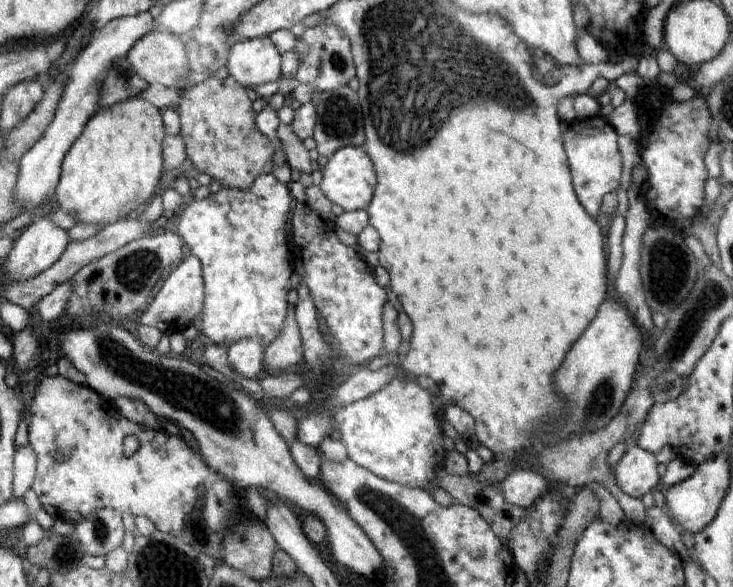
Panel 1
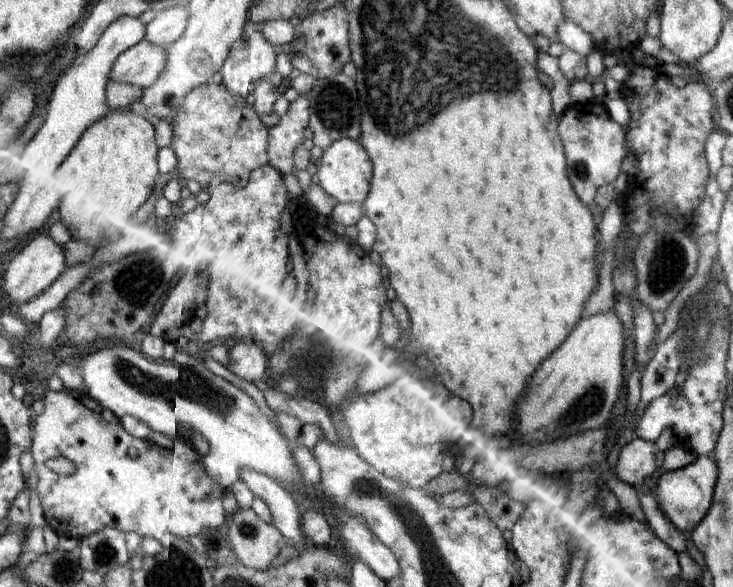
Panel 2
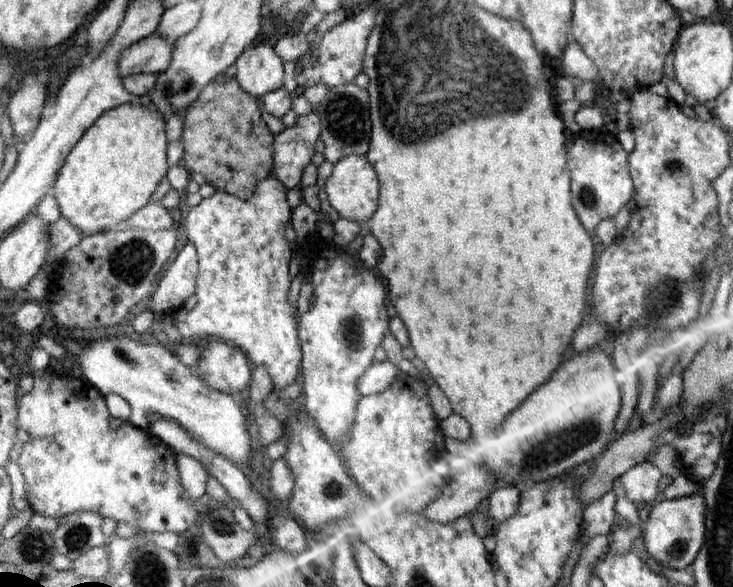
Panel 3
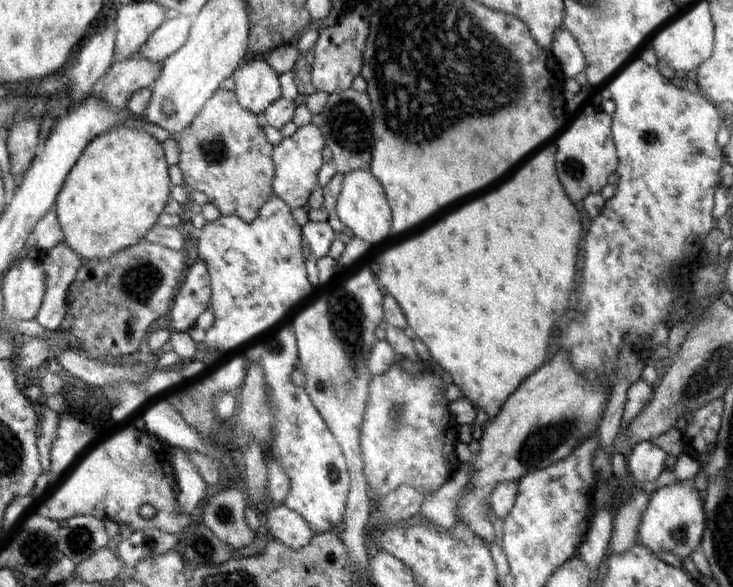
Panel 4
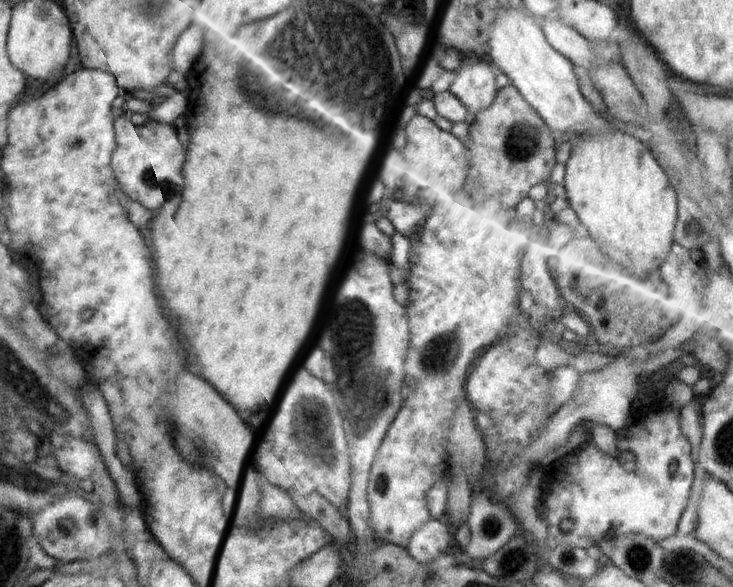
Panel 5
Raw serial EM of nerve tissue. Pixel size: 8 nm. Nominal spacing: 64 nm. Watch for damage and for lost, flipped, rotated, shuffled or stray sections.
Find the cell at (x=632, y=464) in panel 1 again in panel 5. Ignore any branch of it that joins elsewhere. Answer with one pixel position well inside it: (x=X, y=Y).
(x=78, y=460)

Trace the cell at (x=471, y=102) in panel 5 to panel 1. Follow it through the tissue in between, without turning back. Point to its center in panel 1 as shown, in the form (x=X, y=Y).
(x=253, y=62)

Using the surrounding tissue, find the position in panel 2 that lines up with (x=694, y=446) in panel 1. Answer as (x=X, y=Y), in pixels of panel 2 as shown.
(x=690, y=435)

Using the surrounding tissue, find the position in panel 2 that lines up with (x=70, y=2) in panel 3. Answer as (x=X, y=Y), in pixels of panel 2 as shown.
(x=51, y=20)

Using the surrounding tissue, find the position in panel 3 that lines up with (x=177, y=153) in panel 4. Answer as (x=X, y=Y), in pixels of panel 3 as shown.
(x=176, y=137)

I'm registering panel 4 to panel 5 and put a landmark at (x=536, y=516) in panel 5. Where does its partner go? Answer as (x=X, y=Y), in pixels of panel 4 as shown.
(x=177, y=502)

